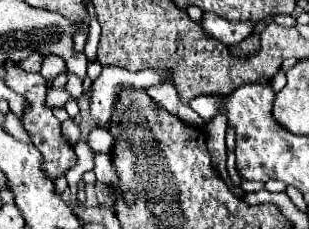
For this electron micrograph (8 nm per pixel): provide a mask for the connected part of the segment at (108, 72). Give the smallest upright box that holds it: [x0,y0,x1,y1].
[90,66,168,128]

